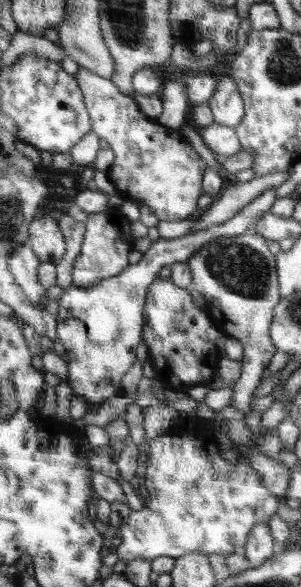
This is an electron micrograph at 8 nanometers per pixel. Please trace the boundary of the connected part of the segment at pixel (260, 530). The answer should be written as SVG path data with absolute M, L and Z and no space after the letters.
M258 523L246 540L246 545L242 550L246 561L250 563L252 569L264 565L274 554L274 539L269 525Z

